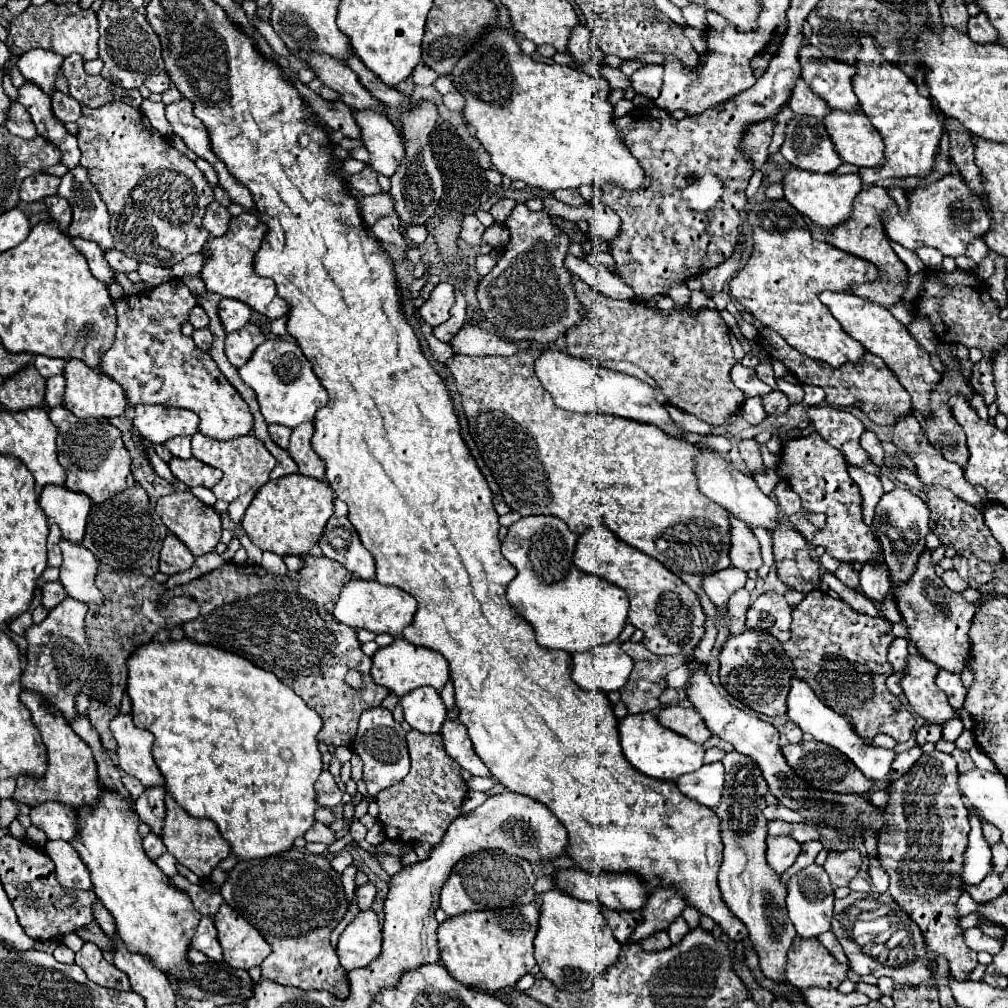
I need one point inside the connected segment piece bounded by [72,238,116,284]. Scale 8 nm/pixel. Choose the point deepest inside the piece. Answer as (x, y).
(99, 267)

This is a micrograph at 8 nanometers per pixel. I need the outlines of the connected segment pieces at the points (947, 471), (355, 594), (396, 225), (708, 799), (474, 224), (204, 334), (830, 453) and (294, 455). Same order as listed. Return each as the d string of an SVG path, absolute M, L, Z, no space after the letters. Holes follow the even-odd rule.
M904 416L904 418L898 418L898 422L894 424L894 432L892 432L892 442L898 450L902 450L904 454L910 456L910 460L914 462L916 466L916 474L920 474L922 482L924 484L940 484L940 486L946 486L950 488L958 498L962 498L964 502L976 506L976 508L984 508L984 504L988 504L988 496L986 496L986 490L980 488L980 486L972 486L966 482L964 478L964 470L962 466L954 464L954 462L948 462L944 460L944 456L940 454L940 450L936 450L934 446L930 446L928 438L924 438L924 430L920 426L920 422L916 420L916 416Z
M352 580L342 588L334 608L334 616L338 622L352 626L356 630L364 628L374 634L402 636L402 630L414 618L416 606L418 606L416 600L396 586L380 586L376 580Z
M386 214L384 218L378 218L370 230L378 240L386 240L386 242L392 242L396 246L406 248L406 240L400 232L400 222L398 222L396 214Z
M722 762L704 764L700 770L680 776L676 786L690 800L714 808L720 802L724 790L724 766Z
M472 214L472 216L466 216L464 222L462 222L462 232L460 232L460 238L470 244L470 246L476 246L482 242L482 234L484 234L484 226L480 224L480 220Z
M204 328L204 330L194 330L194 334L192 334L192 340L196 342L196 346L198 348L202 348L202 350L210 350L210 346L212 346L212 332L208 330L208 328Z
M814 434L806 438L794 438L782 448L782 458L778 466L778 474L782 480L790 484L790 488L800 496L802 508L800 512L788 516L794 528L812 544L812 546L824 546L830 556L834 556L840 562L862 562L876 560L882 550L880 542L872 534L872 530L862 522L862 496L852 482L848 474L848 466L844 462L844 456L834 446L828 446L822 438ZM812 512L824 512L826 514L826 526L816 528L810 524L808 514Z
M304 422L300 426L296 426L292 430L292 438L288 444L288 454L290 458L298 464L300 474L316 478L316 480L324 480L324 462L316 456L316 452L310 446L310 438L314 434L314 424L312 422Z

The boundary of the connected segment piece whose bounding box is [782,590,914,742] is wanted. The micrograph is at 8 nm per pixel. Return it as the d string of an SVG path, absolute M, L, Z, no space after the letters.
M812 590L806 598L792 610L792 638L782 644L786 654L792 658L796 666L796 678L808 682L814 694L834 712L846 716L858 736L872 740L876 734L888 734L896 742L906 742L914 728L914 716L906 710L906 706L886 690L886 678L892 674L892 666L886 660L888 646L896 638L892 634L892 624L884 618L872 618L866 614L854 612L846 602L830 598L826 592Z

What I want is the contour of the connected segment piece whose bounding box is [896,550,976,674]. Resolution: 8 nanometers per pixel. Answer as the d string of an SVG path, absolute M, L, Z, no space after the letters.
M928 550L920 556L920 562L910 582L896 590L896 600L898 600L898 610L902 612L902 618L908 626L910 640L916 644L918 652L948 672L954 674L964 672L968 668L970 650L972 650L968 630L972 626L976 606L964 600L962 594L954 594L952 590L946 588L942 578L934 574L934 566L930 562Z

